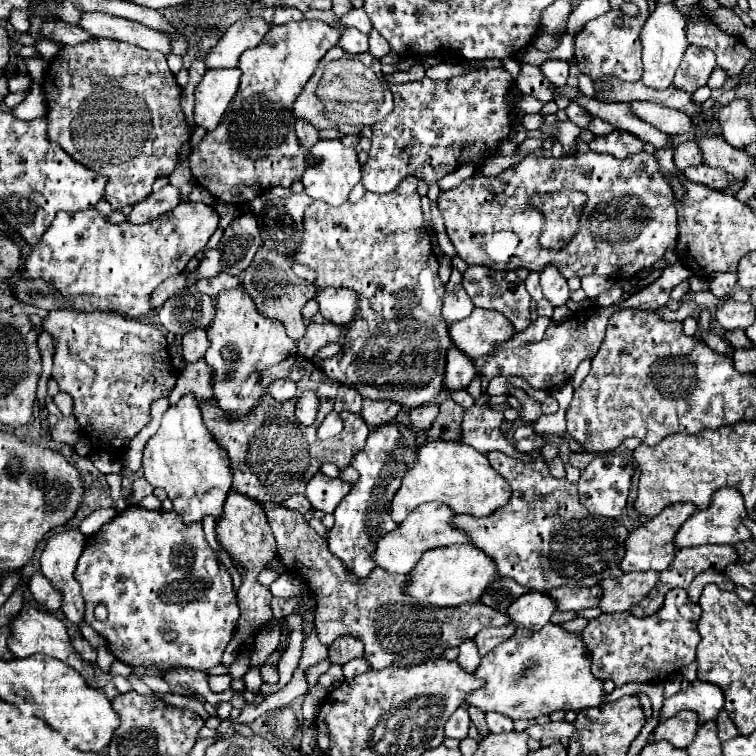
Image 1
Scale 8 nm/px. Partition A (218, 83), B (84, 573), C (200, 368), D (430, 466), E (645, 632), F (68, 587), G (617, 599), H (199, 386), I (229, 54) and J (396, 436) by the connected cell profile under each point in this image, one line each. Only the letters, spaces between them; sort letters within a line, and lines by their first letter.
A
B
C H
D
E
F
G
I
J

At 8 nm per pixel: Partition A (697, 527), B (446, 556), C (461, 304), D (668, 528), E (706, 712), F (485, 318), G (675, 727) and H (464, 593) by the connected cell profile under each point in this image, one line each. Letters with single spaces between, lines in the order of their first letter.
A
B H
C
D
E
F
G

